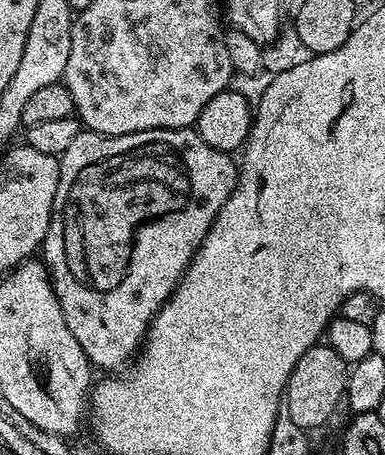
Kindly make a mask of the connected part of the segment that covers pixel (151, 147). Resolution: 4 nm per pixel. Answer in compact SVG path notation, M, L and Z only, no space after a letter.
M158 128L124 136L113 136L94 130L81 130L77 134L77 138L73 138L69 150L65 150L62 156L58 157L58 162L57 198L53 206L51 225L43 240L41 259L51 274L51 285L55 288L57 298L61 302L61 310L65 314L65 322L69 326L73 338L77 338L77 342L81 342L81 350L85 350L87 359L96 369L104 368L107 371L104 373L111 374L122 369L119 368L122 364L127 366L132 363L133 357L138 353L147 335L151 319L163 309L163 305L175 293L175 287L183 277L183 271L189 267L191 259L195 256L195 251L203 244L203 239L207 231L210 230L211 223L217 218L221 206L225 206L229 194L233 194L235 183L239 181L239 169L232 153L222 152L209 146L209 142L202 140L198 131L191 128Z

